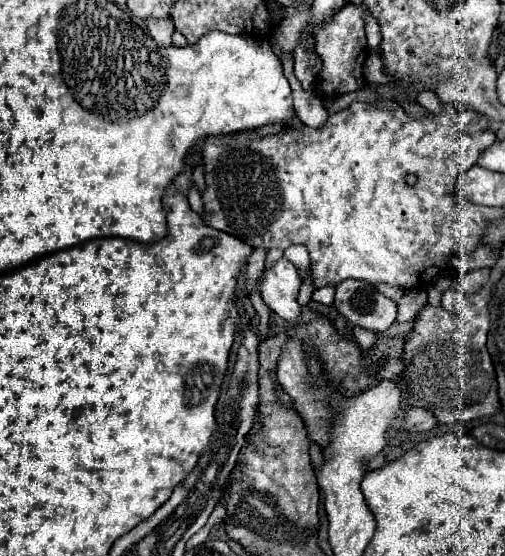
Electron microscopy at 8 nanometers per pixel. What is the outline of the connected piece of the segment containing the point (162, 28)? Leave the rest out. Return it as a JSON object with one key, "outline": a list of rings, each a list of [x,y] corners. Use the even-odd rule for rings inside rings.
{"outline":[[[146,18],[146,26],[148,32],[156,38],[158,44],[172,44],[172,32],[174,32],[174,24],[170,22],[170,18]]]}

